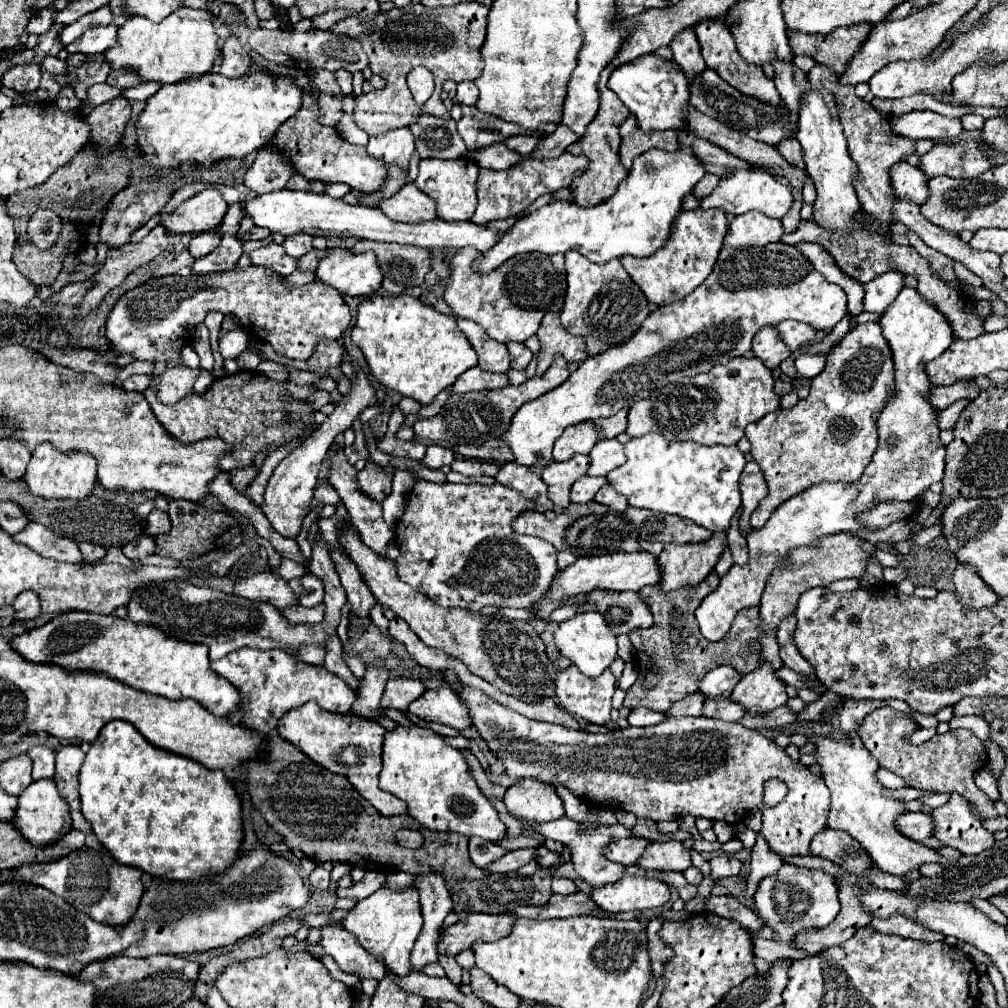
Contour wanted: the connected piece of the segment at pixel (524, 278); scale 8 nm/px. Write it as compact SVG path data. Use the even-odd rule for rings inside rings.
M473 249L457 251L451 259L445 301L455 317L479 323L491 335L491 339L499 343L523 343L537 333L545 313L559 311L563 307L563 297L567 291L563 255L515 255L511 261L505 261L487 275L475 275L471 271L471 259L477 259L477 251Z

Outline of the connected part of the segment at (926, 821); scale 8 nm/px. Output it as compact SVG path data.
M903 813L897 819L897 825L903 835L921 843L933 837L933 831L935 831L935 821L931 821L929 813Z

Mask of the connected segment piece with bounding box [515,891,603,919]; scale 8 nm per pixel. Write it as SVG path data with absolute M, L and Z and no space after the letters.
M577 891L571 895L553 895L547 905L529 905L529 907L517 907L517 917L529 917L529 919L551 919L551 917L579 917L579 915L595 915L595 911L603 911L595 905L595 901Z

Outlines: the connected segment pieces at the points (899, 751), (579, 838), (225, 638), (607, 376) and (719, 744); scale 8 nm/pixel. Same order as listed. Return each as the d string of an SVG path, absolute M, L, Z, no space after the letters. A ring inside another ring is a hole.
M879 707L859 723L857 733L865 747L871 751L871 755L879 761L879 765L901 775L907 781L907 785L939 793L956 792L967 801L975 803L983 819L997 817L993 801L973 781L975 772L987 764L986 747L981 740L967 729L955 729L949 733L937 733L921 745L911 745L905 737L917 729L917 723L909 721L905 713L895 711L891 707Z
M561 817L561 819L555 819L555 821L543 823L543 825L531 825L527 821L521 821L521 825L525 829L529 829L529 831L535 831L535 833L547 837L547 839L561 841L571 851L571 863L573 863L577 875L583 881L587 881L587 885L591 885L591 887L599 887L599 885L605 885L605 883L619 881L625 875L625 865L619 865L615 861L607 861L607 857L603 857L603 849L607 847L607 843L611 841L611 837L621 839L633 836L629 829L625 829L619 823L613 826L585 827L585 825L575 823L575 821L567 819L567 817Z
M319 531L315 539L311 541L311 565L309 571L315 573L317 577L323 579L325 583L325 619L315 625L291 625L279 609L273 605L263 605L255 601L247 601L245 597L237 595L227 595L223 591L215 591L211 587L199 587L189 581L157 581L157 583L147 583L145 587L137 587L131 595L129 601L129 619L135 623L147 623L159 627L163 633L189 641L189 643L203 643L209 647L209 657L221 659L231 649L241 649L241 647L259 647L259 649L283 649L291 655L295 655L301 647L315 645L325 649L327 641L331 635L337 633L341 611L347 603L345 591L339 583L339 575L335 573L331 555L329 555L329 545L323 539L323 533Z
M779 241L763 247L725 245L711 275L691 295L671 305L659 307L643 321L643 325L633 333L633 337L629 337L629 341L613 345L613 349L607 349L601 355L587 357L583 363L579 363L577 371L573 371L563 385L551 389L535 401L525 403L523 409L515 413L511 427L507 429L503 439L509 443L517 463L527 467L545 467L547 463L551 463L553 443L557 437L561 437L565 427L597 417L611 417L615 411L641 401L657 387L681 381L683 377L689 379L699 373L709 373L715 365L725 365L727 361L741 357L745 351L751 349L751 339L761 327L777 325L785 319L795 319L813 325L817 331L823 331L833 329L845 315L845 291L839 285L825 281L825 277L815 271L811 261L807 261L807 257L803 257L797 247Z
M463 687L461 699L465 701L479 735L487 741L489 749L499 759L503 759L505 771L513 779L529 777L547 785L559 783L571 789L573 795L585 803L629 811L637 817L649 817L653 821L673 821L677 815L689 813L693 817L707 817L711 821L739 823L747 811L757 809L763 813L761 835L765 839L773 837L769 849L783 857L809 855L809 843L813 835L827 827L829 789L821 777L811 773L811 769L799 761L793 761L773 739L767 739L761 731L747 729L741 723L727 723L711 717L669 717L667 721L653 727L627 727L609 733L587 733L527 719L511 709L497 705L491 697L477 689ZM769 777L779 777L789 787L785 799L775 807L767 807L763 803L763 783Z

